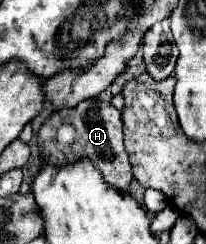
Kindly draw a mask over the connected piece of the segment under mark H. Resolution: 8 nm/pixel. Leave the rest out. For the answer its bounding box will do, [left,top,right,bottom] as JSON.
[38,98,134,192]

